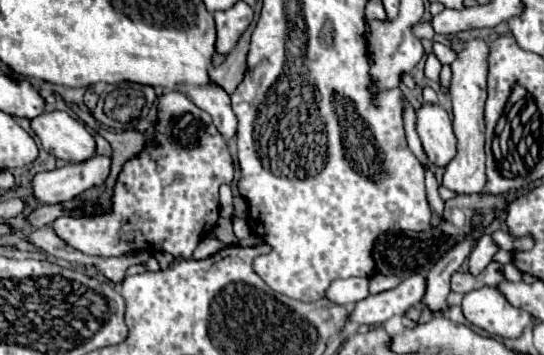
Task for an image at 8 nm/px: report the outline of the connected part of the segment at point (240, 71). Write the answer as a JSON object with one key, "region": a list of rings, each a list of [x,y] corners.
{"region":[[[253,25],[241,35],[237,47],[227,55],[227,59],[209,71],[211,79],[221,85],[227,93],[233,93],[237,89],[237,85],[241,83],[241,79],[245,77],[245,59],[247,59],[247,53],[249,53],[249,39],[251,39],[251,31],[253,31]]]}

